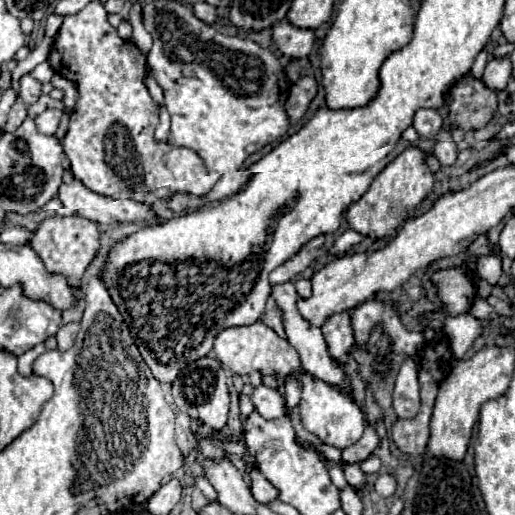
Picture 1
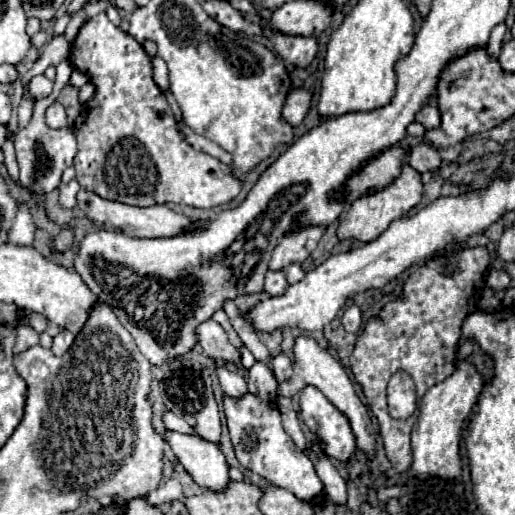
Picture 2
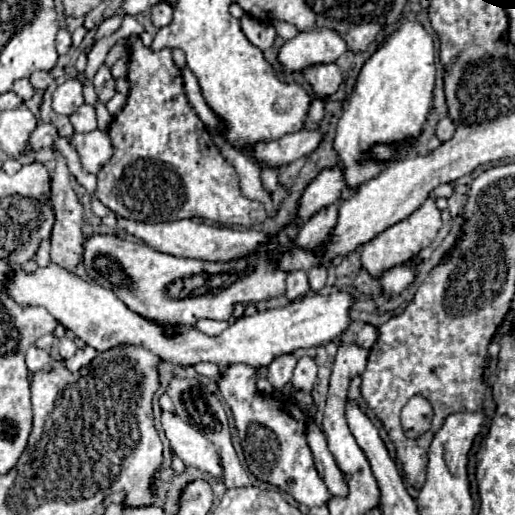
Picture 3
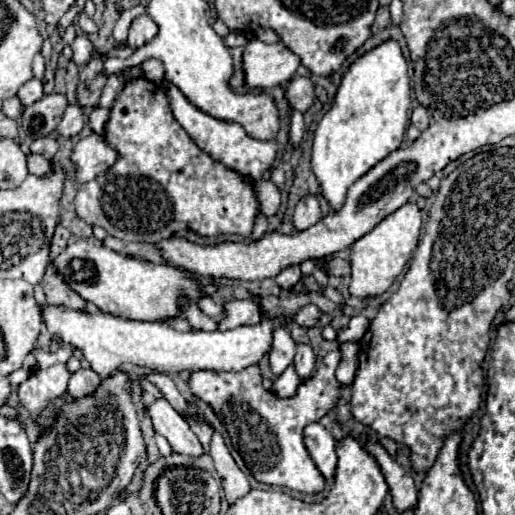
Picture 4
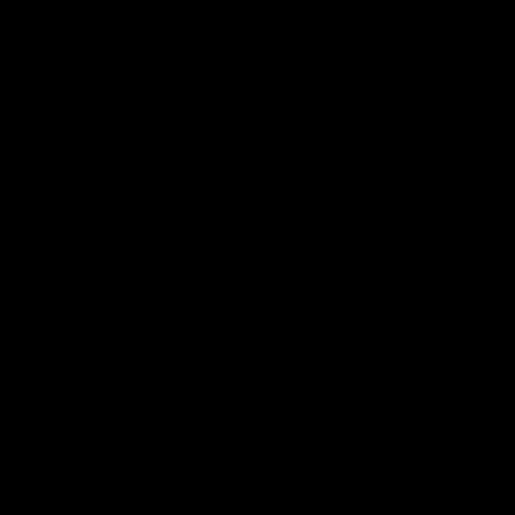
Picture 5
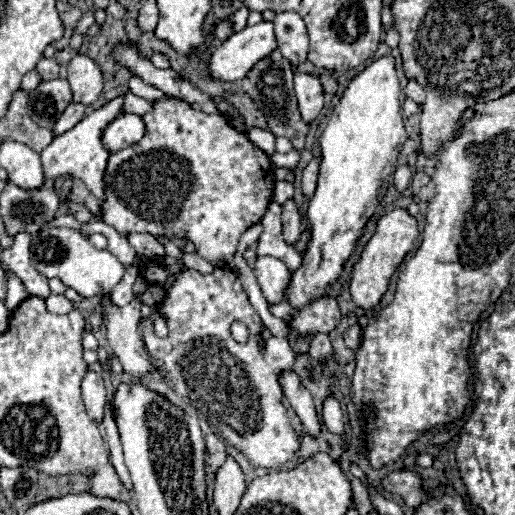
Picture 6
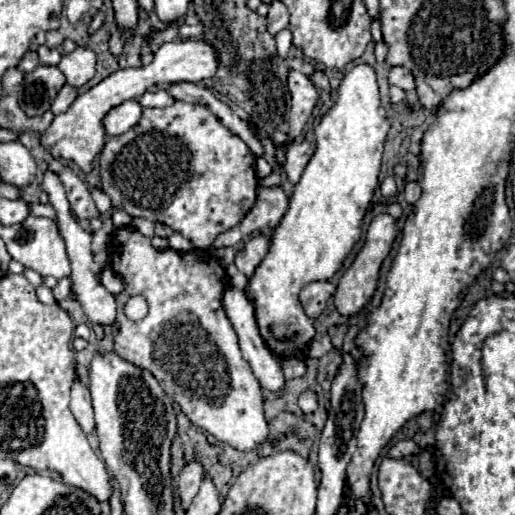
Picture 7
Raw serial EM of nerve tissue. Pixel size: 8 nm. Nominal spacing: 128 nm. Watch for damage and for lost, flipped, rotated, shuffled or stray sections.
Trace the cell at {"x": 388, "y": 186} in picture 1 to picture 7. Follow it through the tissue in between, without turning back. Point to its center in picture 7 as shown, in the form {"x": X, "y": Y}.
{"x": 358, "y": 286}

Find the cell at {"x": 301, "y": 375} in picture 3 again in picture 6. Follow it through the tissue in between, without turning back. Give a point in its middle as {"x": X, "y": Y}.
{"x": 324, "y": 316}

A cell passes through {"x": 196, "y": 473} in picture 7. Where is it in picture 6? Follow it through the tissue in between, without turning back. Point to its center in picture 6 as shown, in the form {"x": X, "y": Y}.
{"x": 217, "y": 450}

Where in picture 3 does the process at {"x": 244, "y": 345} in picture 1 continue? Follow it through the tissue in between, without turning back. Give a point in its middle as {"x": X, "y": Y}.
{"x": 206, "y": 325}

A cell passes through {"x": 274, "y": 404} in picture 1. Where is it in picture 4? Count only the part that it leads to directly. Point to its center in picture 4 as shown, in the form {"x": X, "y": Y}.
{"x": 283, "y": 353}

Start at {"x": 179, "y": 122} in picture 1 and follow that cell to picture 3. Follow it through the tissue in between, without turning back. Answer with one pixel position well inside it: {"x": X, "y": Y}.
{"x": 240, "y": 86}

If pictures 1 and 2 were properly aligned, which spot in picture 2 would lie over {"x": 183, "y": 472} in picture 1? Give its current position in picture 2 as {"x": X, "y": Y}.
{"x": 176, "y": 473}

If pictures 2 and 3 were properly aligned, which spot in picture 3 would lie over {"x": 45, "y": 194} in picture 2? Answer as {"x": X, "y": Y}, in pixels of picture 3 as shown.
{"x": 68, "y": 204}

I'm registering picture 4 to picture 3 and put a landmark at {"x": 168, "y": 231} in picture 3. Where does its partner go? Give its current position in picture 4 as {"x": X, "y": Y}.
{"x": 155, "y": 242}

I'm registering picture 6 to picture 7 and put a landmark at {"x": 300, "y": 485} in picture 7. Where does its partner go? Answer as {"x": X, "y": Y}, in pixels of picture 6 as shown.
{"x": 322, "y": 490}

